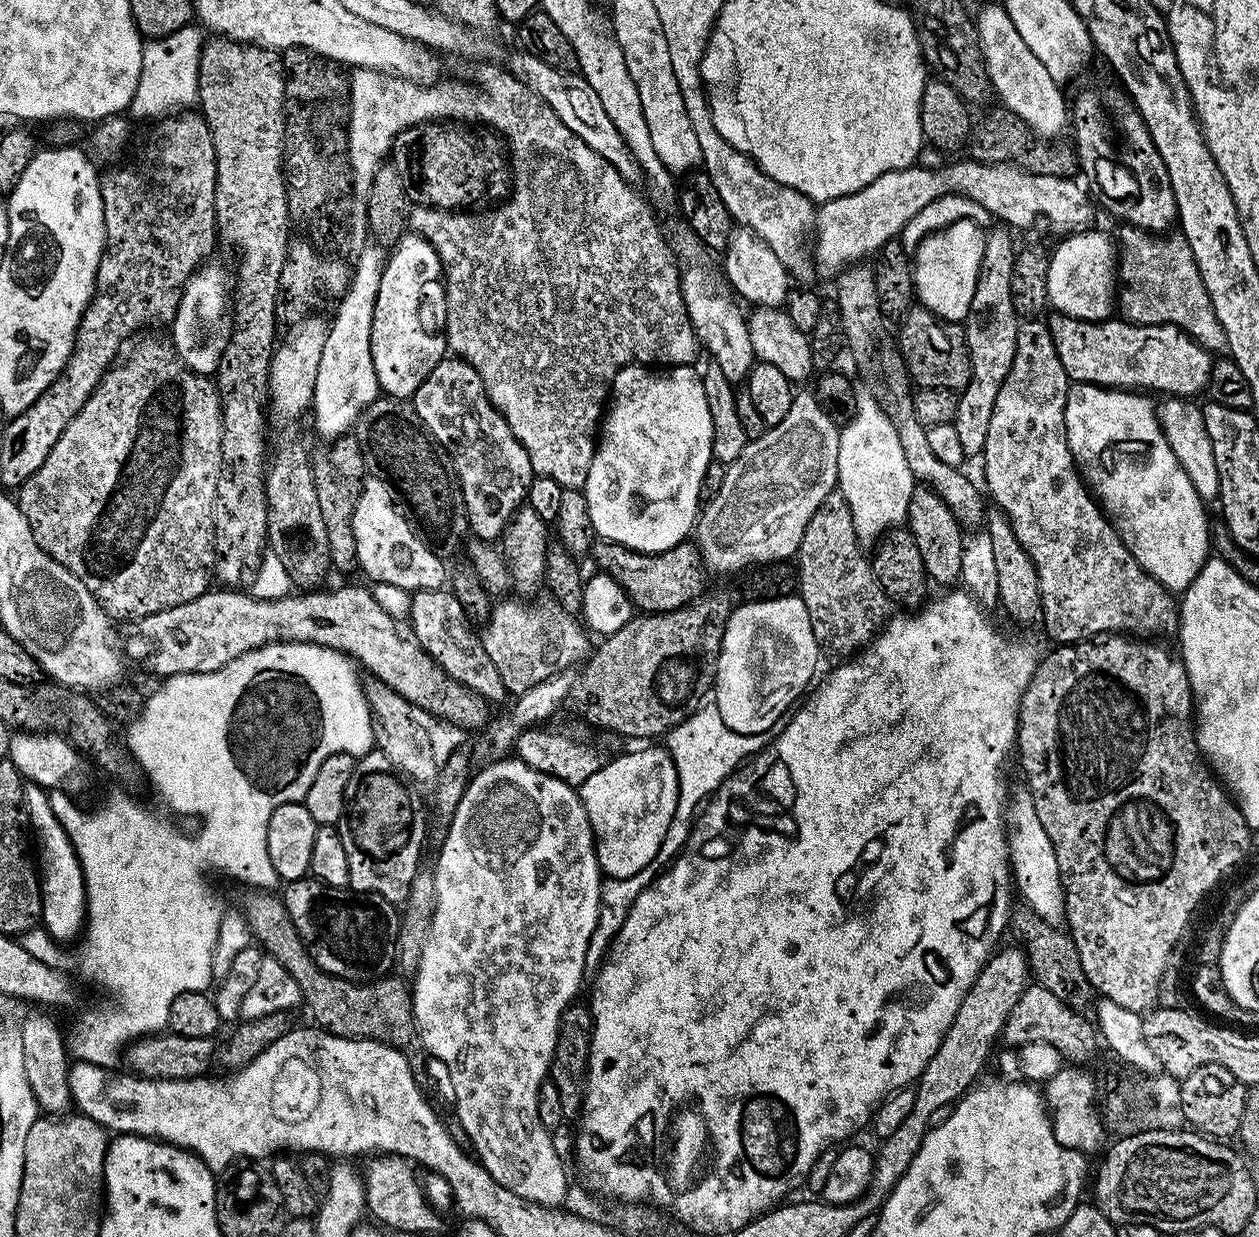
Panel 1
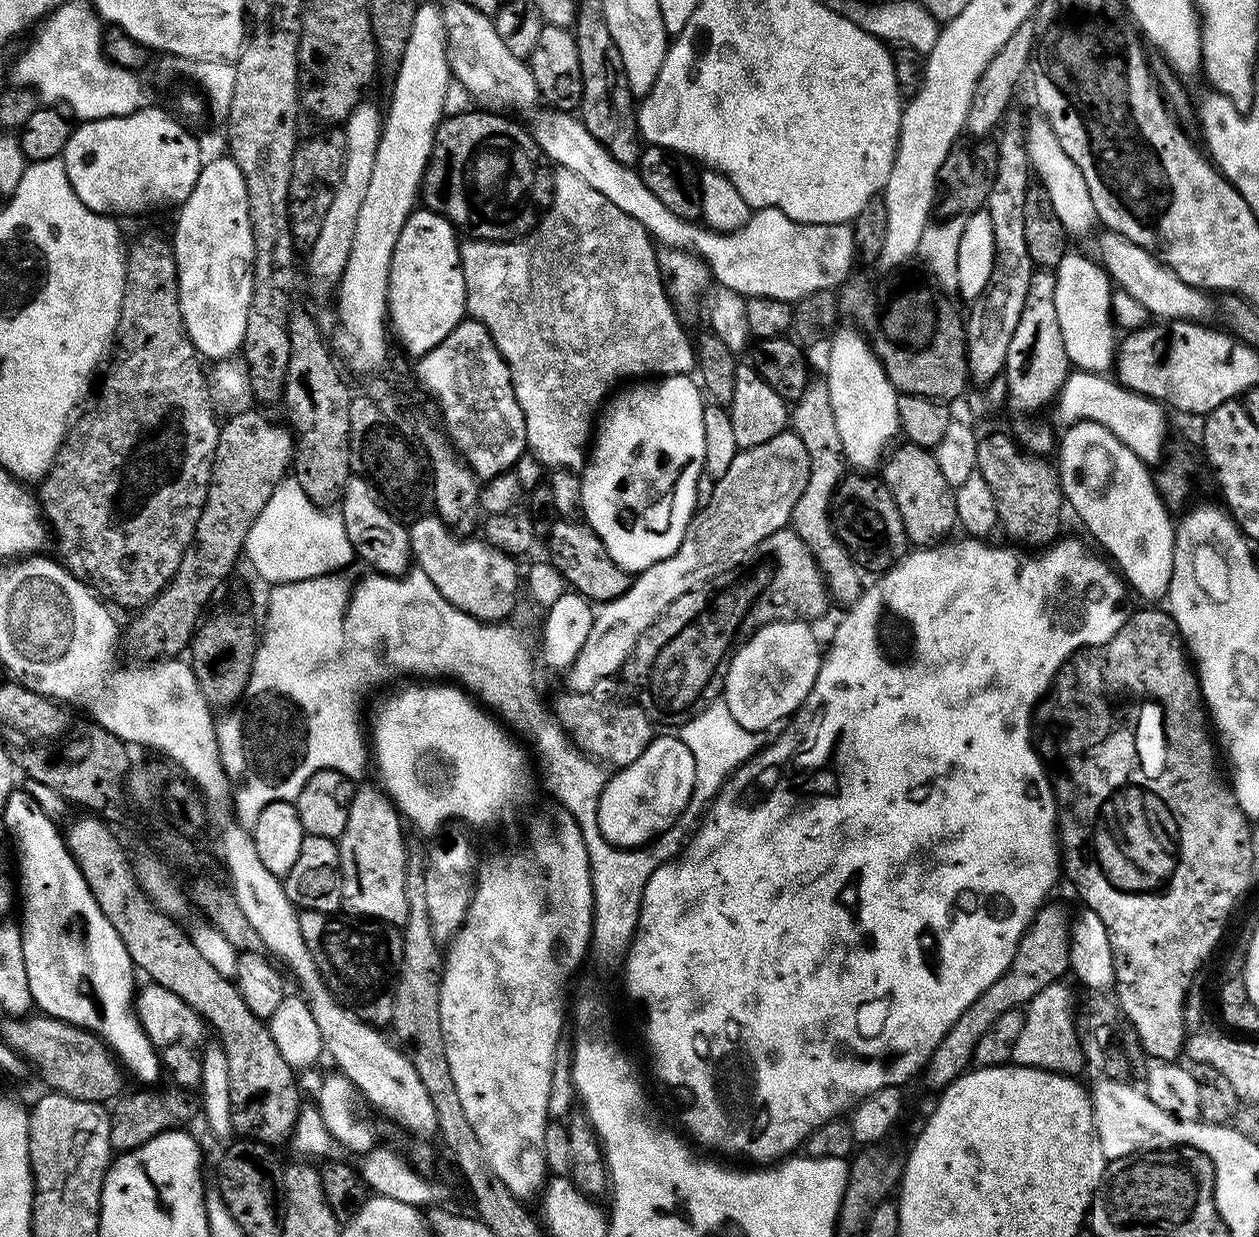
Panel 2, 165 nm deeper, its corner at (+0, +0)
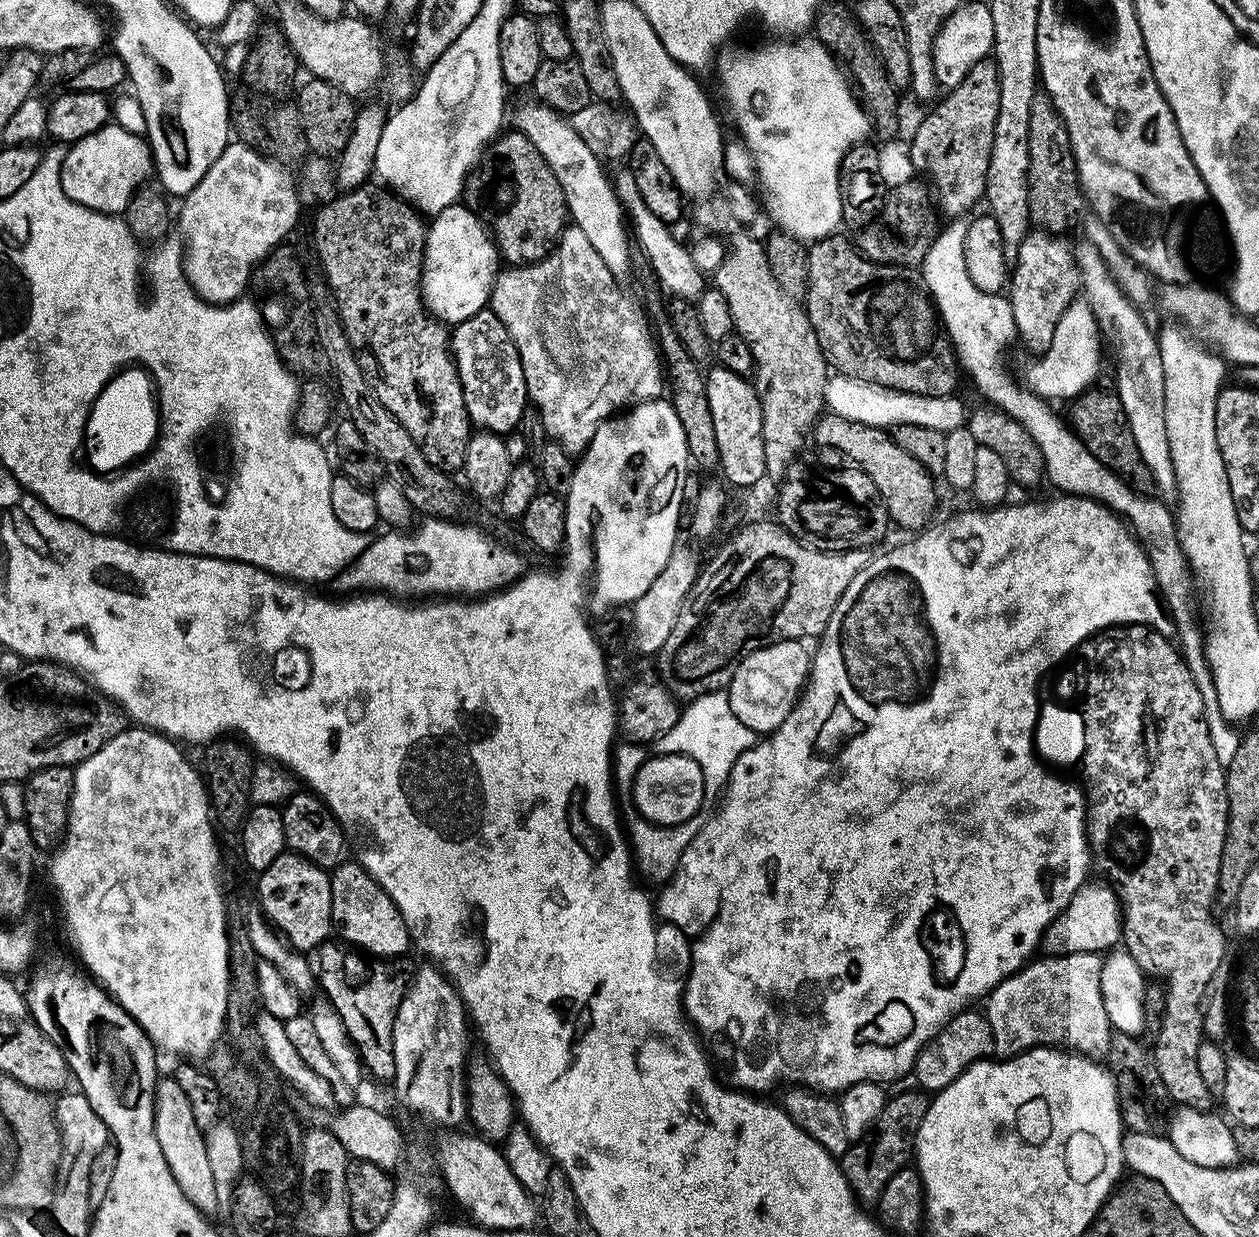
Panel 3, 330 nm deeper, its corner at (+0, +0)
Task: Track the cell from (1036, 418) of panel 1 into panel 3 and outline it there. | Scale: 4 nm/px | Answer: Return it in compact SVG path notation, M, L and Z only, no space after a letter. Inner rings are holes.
M1029 231L1028 237L1018 250L1018 258L1010 268L1006 299L1012 303L1018 340L1024 343L1032 354L1045 352L1050 347L1062 314L1066 314L1072 301L1082 292L1076 253L1073 245L1068 245L1064 240L1067 239L1058 238L1054 232Z

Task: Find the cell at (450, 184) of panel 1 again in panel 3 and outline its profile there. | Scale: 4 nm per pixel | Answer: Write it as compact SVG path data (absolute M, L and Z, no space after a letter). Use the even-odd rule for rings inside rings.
M511 131L496 136L488 144L479 163L467 175L462 200L492 233L501 261L508 266L523 266L537 264L552 253L569 215L554 170L550 170L523 132Z

